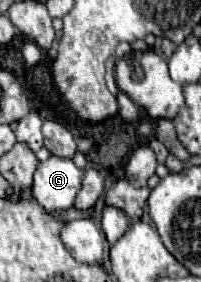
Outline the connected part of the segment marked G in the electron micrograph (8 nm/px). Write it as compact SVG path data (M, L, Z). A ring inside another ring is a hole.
M51 155L39 163L33 179L33 197L45 211L65 211L75 205L83 171L71 161Z

